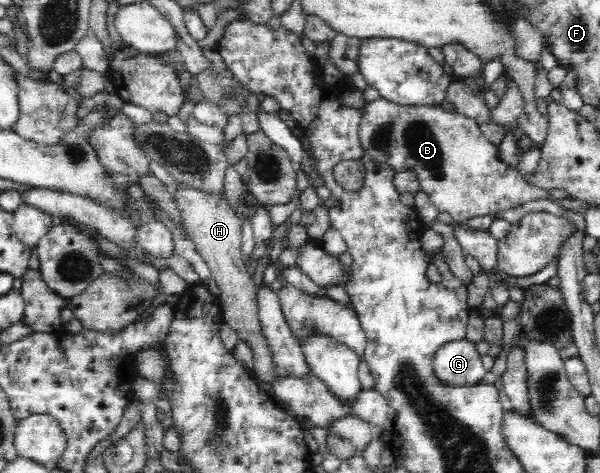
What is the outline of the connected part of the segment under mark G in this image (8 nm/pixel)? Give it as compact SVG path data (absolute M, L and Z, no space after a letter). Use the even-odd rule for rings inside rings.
M454 340L444 344L435 354L432 366L434 375L442 385L450 388L481 384L486 370L473 341Z

